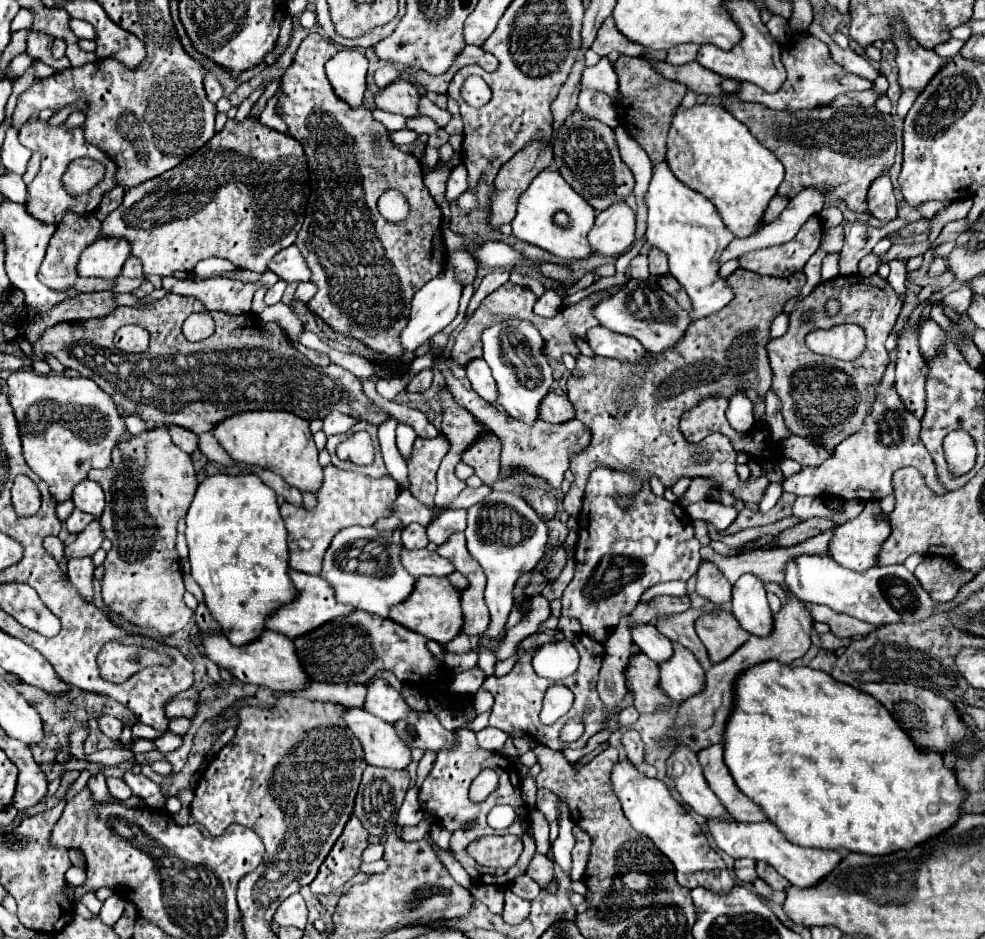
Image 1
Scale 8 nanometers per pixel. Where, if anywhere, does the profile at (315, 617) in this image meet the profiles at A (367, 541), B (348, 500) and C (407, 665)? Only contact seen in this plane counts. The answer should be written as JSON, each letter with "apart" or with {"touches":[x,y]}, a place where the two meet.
{"A":{"touches":[335,593]},"B":{"touches":[304,572]},"C":{"touches":[323,625]}}

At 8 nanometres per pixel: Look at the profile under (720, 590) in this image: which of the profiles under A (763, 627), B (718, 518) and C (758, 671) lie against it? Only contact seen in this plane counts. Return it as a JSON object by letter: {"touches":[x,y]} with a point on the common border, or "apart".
{"A":{"touches":[732,594]},"B":"apart","C":"apart"}

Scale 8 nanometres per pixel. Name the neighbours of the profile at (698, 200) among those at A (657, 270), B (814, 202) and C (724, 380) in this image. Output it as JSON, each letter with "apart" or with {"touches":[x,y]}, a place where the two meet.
{"A":{"touches":[665,255]},"B":{"touches":[725,248]},"C":{"touches":[722,307]}}

